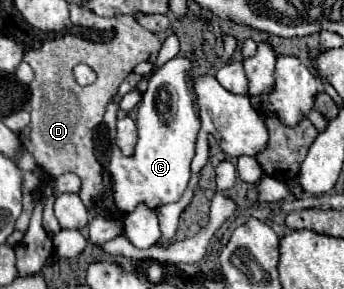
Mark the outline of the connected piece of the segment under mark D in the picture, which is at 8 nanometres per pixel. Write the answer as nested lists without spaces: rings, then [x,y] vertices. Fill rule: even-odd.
[[[133,16],[95,18],[103,28],[113,28],[115,38],[107,42],[91,42],[79,36],[65,34],[45,42],[39,50],[25,52],[23,60],[33,68],[35,80],[31,82],[31,124],[19,132],[23,146],[31,152],[37,166],[49,172],[53,178],[75,172],[81,178],[81,200],[91,208],[93,198],[105,190],[103,168],[93,154],[93,134],[103,122],[107,104],[117,94],[119,84],[139,62],[157,54],[161,40],[157,34],[145,30]],[[89,64],[97,72],[97,80],[91,86],[77,86],[73,78],[73,66]]]

